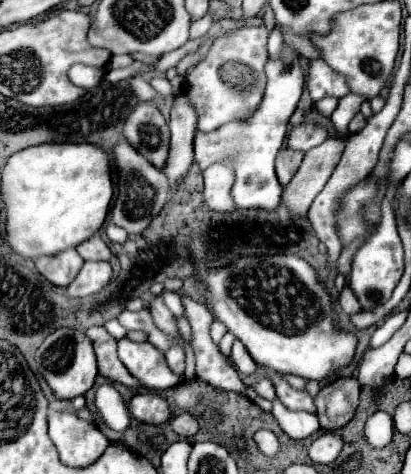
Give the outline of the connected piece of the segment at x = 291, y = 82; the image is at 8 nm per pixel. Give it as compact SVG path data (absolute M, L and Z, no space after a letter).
M284 44L280 60L268 60L266 64L266 76L268 76L268 86L262 104L258 110L248 116L246 120L230 122L222 126L216 132L196 132L194 136L194 161L200 170L205 170L216 160L230 158L234 170L236 170L236 184L232 186L232 200L236 208L276 208L280 202L282 186L276 178L274 172L274 160L278 150L282 148L286 128L288 128L288 118L296 110L296 104L302 96L302 86L304 86L304 72L298 62L298 52Z

